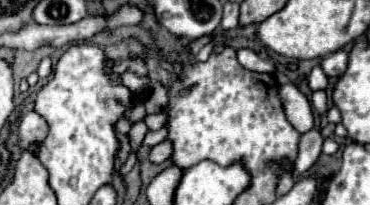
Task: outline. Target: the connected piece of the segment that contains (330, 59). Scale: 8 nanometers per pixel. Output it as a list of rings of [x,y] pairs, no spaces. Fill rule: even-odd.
[[[336,51],[320,61],[320,67],[324,69],[324,73],[328,77],[340,77],[346,71],[346,65],[348,65],[348,53],[346,51]]]

